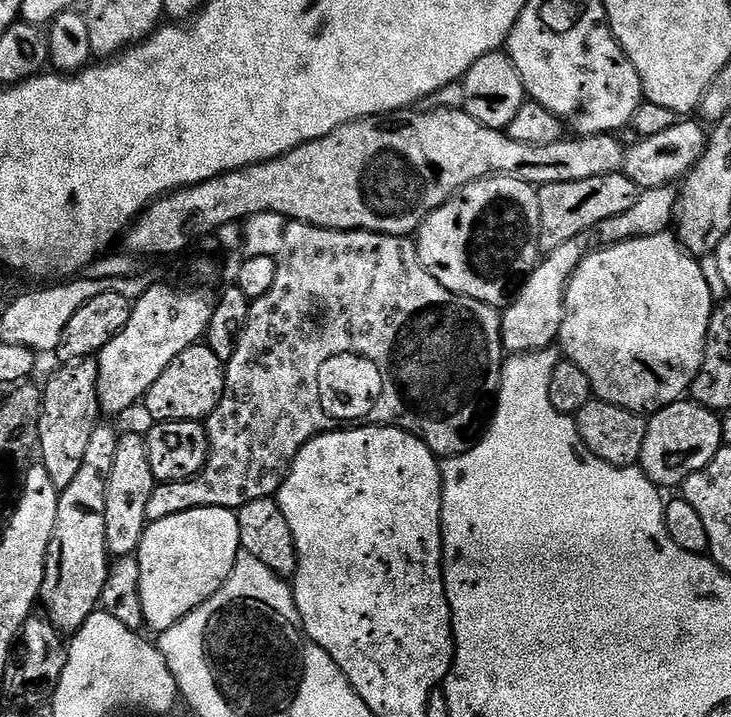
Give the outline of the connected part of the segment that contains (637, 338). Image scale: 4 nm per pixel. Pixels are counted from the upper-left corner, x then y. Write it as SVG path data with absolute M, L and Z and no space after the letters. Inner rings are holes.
M671 231L639 236L621 244L611 244L609 248L595 249L589 252L576 267L566 290L558 348L574 366L578 366L578 370L582 370L582 374L586 374L586 378L590 378L590 386L595 399L625 408L627 412L651 414L658 411L659 408L670 406L674 401L681 399L691 389L692 383L696 381L696 376L704 361L704 351L708 345L708 327L712 321L713 307L714 301L710 294L710 286L706 286L706 274L702 274L700 260L688 253Z

